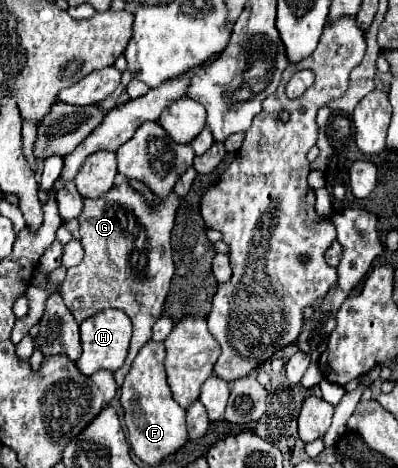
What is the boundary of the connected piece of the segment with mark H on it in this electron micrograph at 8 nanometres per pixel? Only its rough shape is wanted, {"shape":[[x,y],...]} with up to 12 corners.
{"shape":[[104,309],[80,323],[84,375],[122,367],[132,325]]}

